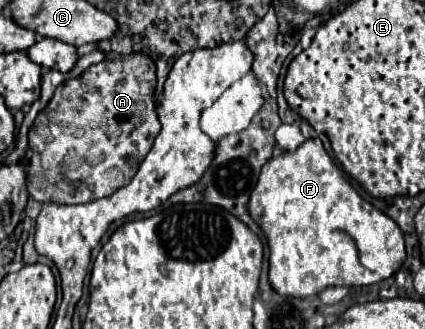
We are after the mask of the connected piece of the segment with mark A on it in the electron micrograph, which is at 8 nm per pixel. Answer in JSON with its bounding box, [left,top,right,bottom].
[26,52,160,204]

